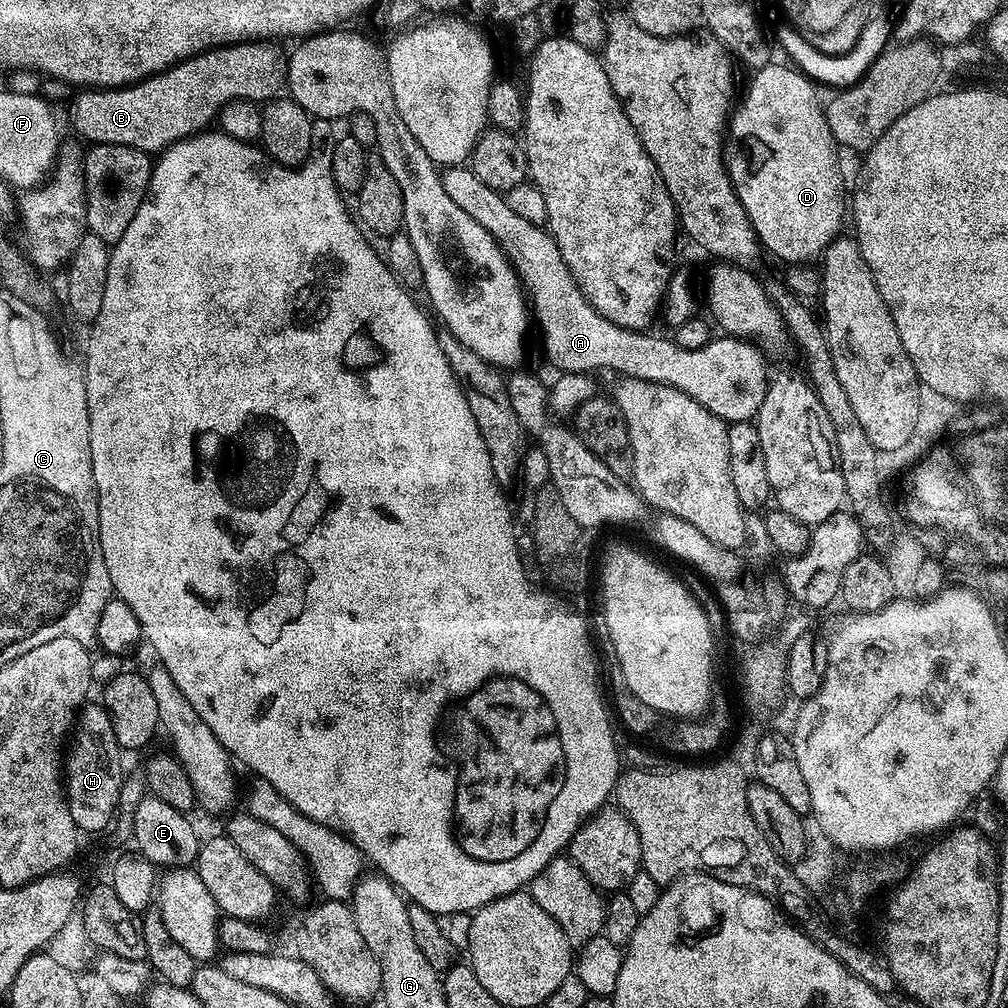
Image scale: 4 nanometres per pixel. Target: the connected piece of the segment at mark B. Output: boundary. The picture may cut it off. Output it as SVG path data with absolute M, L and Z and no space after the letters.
M267 39L225 44L222 48L211 48L209 52L191 56L189 60L136 84L81 91L81 96L72 104L72 124L92 144L121 144L149 154L159 154L177 140L207 129L217 119L218 109L230 100L267 102L279 97L288 79L288 56L276 44L279 43Z

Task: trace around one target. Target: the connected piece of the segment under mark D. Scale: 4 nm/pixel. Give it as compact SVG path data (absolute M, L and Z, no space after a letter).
M769 62L766 67L759 69L753 75L756 77L749 82L748 93L745 94L744 101L741 104L739 101L738 107L731 113L730 123L726 128L726 167L736 196L740 200L740 205L746 210L761 245L767 251L769 248L778 259L785 260L785 265L804 266L812 262L815 256L816 259L823 257L825 250L831 246L832 241L841 235L840 227L846 224L846 192L844 196L844 180L840 177L840 164L836 161L838 145L836 139L830 134L825 105L822 100L820 104L819 98L816 97L817 85L795 67L789 66L787 63L784 63L785 65L776 63Z

